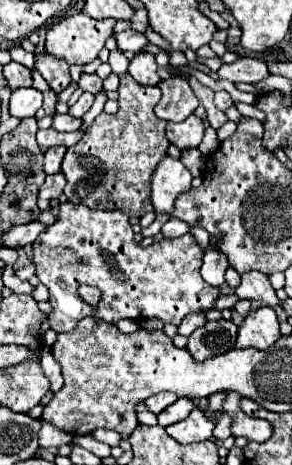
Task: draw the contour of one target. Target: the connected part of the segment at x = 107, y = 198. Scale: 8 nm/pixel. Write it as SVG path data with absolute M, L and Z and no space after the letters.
M129 73L121 75L117 113L99 115L87 129L85 137L67 149L63 159L61 171L67 177L65 195L71 203L89 205L99 211L119 209L137 217L153 209L149 201L149 177L169 145L165 137L165 121L153 113L159 97L159 87L139 85Z

